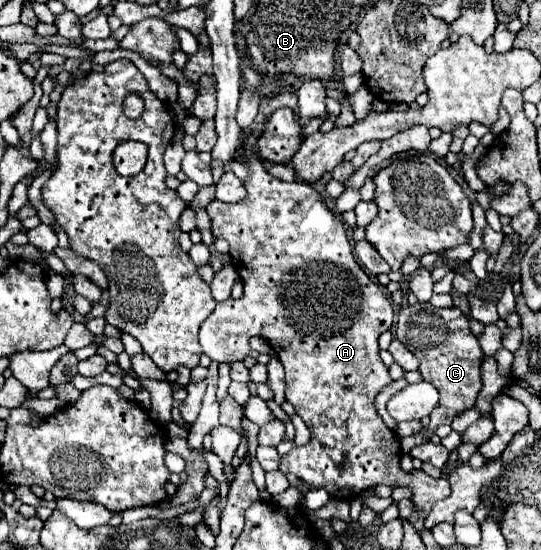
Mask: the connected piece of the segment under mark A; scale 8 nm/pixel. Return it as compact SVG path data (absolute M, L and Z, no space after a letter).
M260 128L254 130L252 136L244 142L244 156L246 156L244 164L246 164L248 170L250 170L250 178L244 180L244 186L246 186L246 190L248 190L248 196L246 196L242 202L238 202L238 204L222 204L222 202L216 202L216 204L212 204L210 210L208 210L210 220L212 220L212 232L214 232L214 236L216 236L216 238L224 238L224 240L228 240L228 244L230 244L232 264L234 264L234 268L236 268L236 272L238 272L238 276L240 276L240 280L242 280L242 284L244 284L244 296L242 296L240 300L232 300L232 298L230 298L230 300L218 302L216 308L214 308L214 312L200 324L198 340L200 340L202 352L204 352L206 356L210 356L210 360L216 360L216 362L224 362L224 360L228 360L228 358L234 360L234 358L242 358L242 356L250 355L249 339L252 338L252 336L262 336L262 338L266 338L266 340L270 342L270 346L274 348L276 356L280 358L280 362L284 364L284 370L286 370L286 400L294 406L296 414L306 422L306 426L308 426L310 432L312 432L312 438L310 438L310 442L308 442L306 446L296 446L296 448L292 448L286 456L282 456L280 470L282 470L284 474L294 472L296 476L300 476L302 480L306 480L306 482L310 484L310 488L326 488L328 494L330 494L332 498L338 498L338 500L348 500L348 498L360 496L364 490L374 488L374 486L378 486L378 484L386 484L386 486L406 486L406 488L412 490L412 502L414 502L414 512L412 512L412 516L410 516L410 522L414 524L416 532L420 534L422 530L426 530L426 528L424 528L424 520L426 520L430 508L432 508L438 500L444 500L444 496L448 496L448 492L450 492L450 484L448 484L446 478L438 478L438 480L430 478L424 470L412 470L412 472L408 474L408 472L404 472L404 470L400 468L400 452L398 452L396 446L392 446L392 444L400 444L400 442L398 442L398 436L384 424L384 420L380 418L380 414L378 414L378 410L376 410L376 406L374 406L374 400L376 400L376 396L382 392L382 388L386 388L388 384L392 384L392 378L390 378L390 374L388 374L388 368L386 368L386 366L382 364L382 360L380 360L378 336L380 336L382 332L390 330L390 326L392 326L392 322L394 322L394 308L392 308L388 296L384 294L384 290L382 290L376 282L372 282L372 280L368 278L368 274L360 268L360 264L354 260L352 246L350 246L350 240L348 240L348 236L346 236L346 228L344 228L342 220L340 220L338 216L334 216L334 212L324 204L322 196L320 196L310 184L302 184L302 182L282 182L282 180L270 176L270 174L266 172L266 168L254 158L252 150L254 150L254 142L256 142L256 138L260 136L260 132L262 132Z

